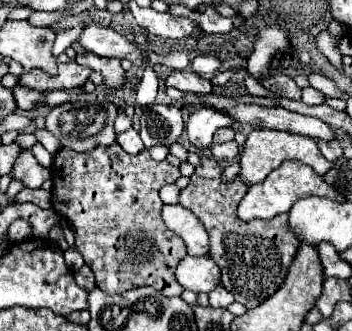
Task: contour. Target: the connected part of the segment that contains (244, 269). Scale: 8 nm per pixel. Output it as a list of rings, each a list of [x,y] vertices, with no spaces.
[[[203,154],[201,166],[195,168],[187,188],[183,188],[179,194],[179,204],[191,210],[203,222],[211,240],[209,256],[221,268],[223,288],[227,288],[245,308],[255,308],[275,294],[275,290],[283,284],[291,260],[299,248],[299,238],[291,234],[287,214],[275,216],[273,220],[243,222],[235,210],[247,186],[239,176],[235,176],[231,182],[223,182],[221,174],[223,166]]]

